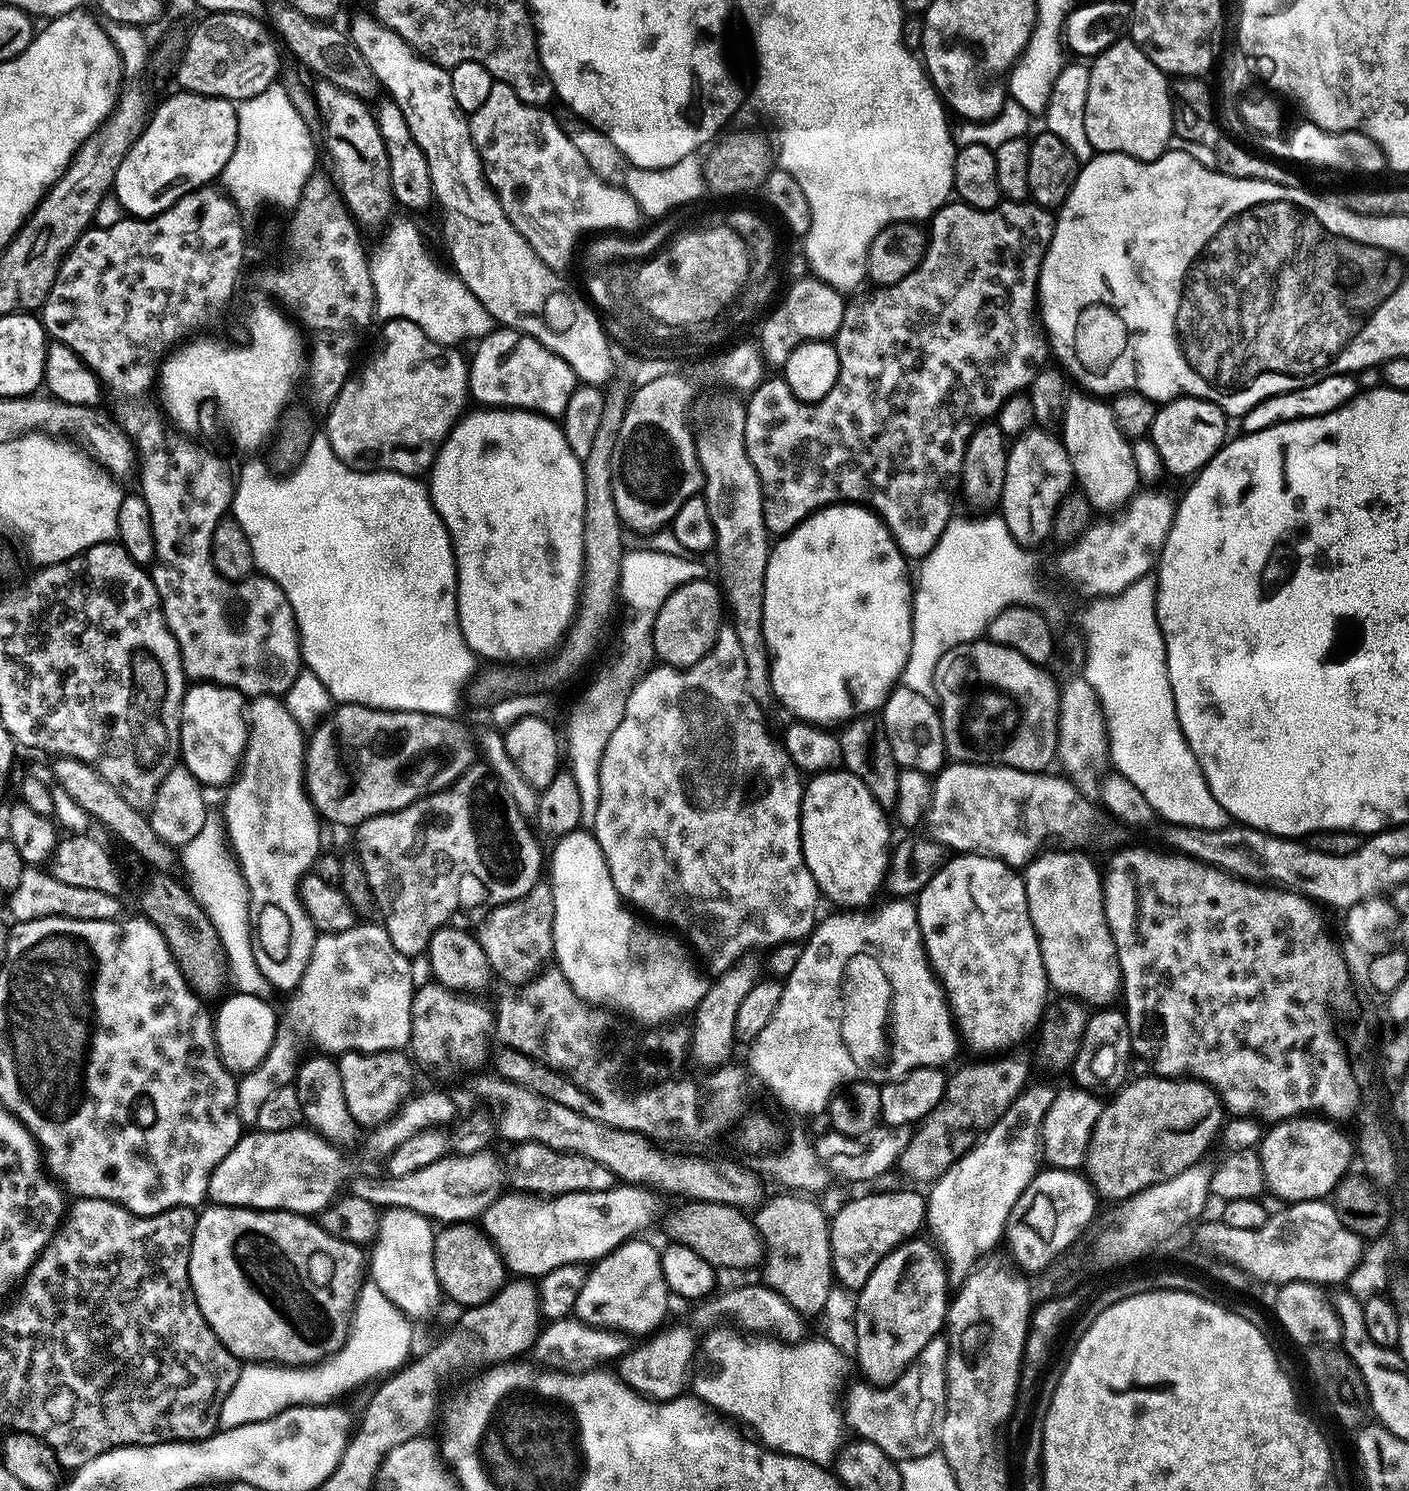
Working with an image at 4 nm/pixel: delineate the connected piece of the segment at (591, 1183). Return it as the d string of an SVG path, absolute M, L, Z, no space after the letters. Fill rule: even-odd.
M533 1140L517 1143L515 1148L512 1170L510 1166L510 1184L515 1191L549 1197L571 1192L601 1192L617 1187L615 1174L602 1166L602 1162L594 1162L594 1158L573 1152L559 1152Z

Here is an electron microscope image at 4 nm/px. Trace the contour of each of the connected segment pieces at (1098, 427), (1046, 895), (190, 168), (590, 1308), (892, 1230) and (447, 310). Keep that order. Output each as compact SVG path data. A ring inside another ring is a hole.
M1080 390L1073 391L1066 402L1062 421L1063 428L1064 449L1072 463L1072 475L1079 491L1084 493L1097 513L1108 512L1104 514L1112 514L1110 512L1114 511L1115 508L1118 508L1117 510L1123 509L1136 496L1141 483L1138 478L1138 470L1134 467L1132 441L1122 434L1122 430L1118 430L1118 422L1114 422L1111 407L1103 399L1085 394Z
M1046 850L1039 854L1025 865L1022 874L1030 922L1040 943L1049 985L1085 1006L1115 1005L1122 981L1114 938L1104 913L1101 871L1081 851L1056 851L1060 852Z
M176 90L173 96L166 97L156 109L154 107L151 109L144 131L128 147L126 158L122 158L122 166L118 166L114 195L129 217L156 216L174 206L174 202L178 202L186 194L211 185L212 179L215 176L217 179L223 173L226 162L230 162L230 154L234 154L237 142L238 118L236 104L233 101L223 100L217 96L203 96L197 92Z
M633 1238L595 1261L586 1278L586 1286L582 1286L582 1294L578 1294L575 1319L632 1338L644 1338L655 1333L665 1323L664 1315L668 1312L668 1300L670 1301L660 1254L661 1249L647 1244L644 1238Z
M872 1192L869 1196L860 1196L837 1210L830 1220L830 1246L832 1247L832 1275L835 1283L844 1288L859 1290L866 1286L874 1266L886 1258L900 1244L913 1239L916 1232L925 1227L928 1215L928 1202L925 1193L920 1192Z
M391 221L384 234L384 242L369 257L371 284L375 292L375 317L379 321L414 322L428 338L445 346L459 345L458 342L468 338L481 340L495 329L493 316L463 281L434 262L414 223Z

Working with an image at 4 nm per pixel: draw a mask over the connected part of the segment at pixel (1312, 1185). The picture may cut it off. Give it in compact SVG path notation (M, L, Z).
M1316 1114L1296 1116L1293 1120L1281 1120L1273 1123L1272 1128L1260 1137L1258 1151L1262 1162L1262 1174L1264 1175L1264 1187L1269 1193L1273 1192L1278 1199L1288 1204L1297 1204L1307 1200L1324 1200L1331 1197L1332 1192L1338 1186L1338 1182L1344 1176L1349 1175L1354 1162L1354 1140L1343 1132L1339 1123L1327 1118L1321 1118Z

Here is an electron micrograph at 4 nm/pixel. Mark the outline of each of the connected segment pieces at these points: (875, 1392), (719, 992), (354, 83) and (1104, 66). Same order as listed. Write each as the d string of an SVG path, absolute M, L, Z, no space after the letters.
M936 1336L918 1354L918 1358L900 1377L884 1388L859 1382L846 1394L846 1424L862 1440L876 1444L891 1460L922 1458L937 1451L940 1442L947 1398L945 1396L945 1364L948 1341Z
M748 954L736 961L731 968L719 973L709 983L702 1002L694 1009L690 1027L690 1056L696 1059L707 1070L715 1070L727 1065L732 1056L732 1047L738 1044L734 1030L734 1018L738 1014L738 1006L742 1006L746 994L754 990L754 986L762 978L762 964L755 960L755 955Z
M287 2L271 5L271 25L279 39L288 46L289 50L313 72L313 77L328 80L338 90L346 90L346 94L354 94L358 99L365 102L372 102L381 95L382 87L375 77L373 70L367 65L367 60L359 53L358 47L351 40L349 33L342 27L331 28L333 25L328 22L310 20L300 10L294 10Z
M1121 38L1114 41L1109 48L1097 55L1090 64L1090 94L1086 98L1086 138L1090 138L1093 153L1117 152L1118 154L1133 156L1136 160L1158 159L1163 152L1169 151L1170 141L1174 136L1172 130L1172 98L1169 77L1158 66L1154 66L1154 62L1150 62L1150 58L1131 38Z

